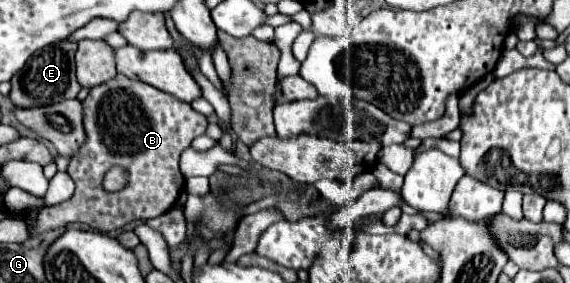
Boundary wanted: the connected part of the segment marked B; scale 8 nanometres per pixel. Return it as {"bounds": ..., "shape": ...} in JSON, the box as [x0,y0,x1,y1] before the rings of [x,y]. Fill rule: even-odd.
{"bounds":[32,74,208,236],"shape":[[[122,74],[104,86],[92,88],[82,108],[86,140],[66,170],[76,184],[76,192],[62,204],[40,208],[40,226],[32,230],[32,236],[70,222],[84,222],[94,230],[110,232],[132,220],[144,222],[164,214],[184,190],[184,176],[180,168],[176,168],[176,158],[180,158],[184,148],[188,148],[196,136],[202,136],[208,126],[206,116],[194,112],[190,104],[140,80],[124,78]],[[112,166],[122,166],[130,182],[124,190],[110,194],[102,188],[102,178]]]}

